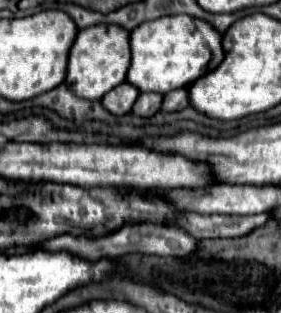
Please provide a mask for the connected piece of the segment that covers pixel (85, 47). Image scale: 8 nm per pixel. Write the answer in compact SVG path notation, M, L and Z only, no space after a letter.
M88 26L78 32L70 50L66 76L66 84L76 96L100 100L106 92L124 82L124 74L128 72L128 62L132 56L128 50L128 34L130 32L122 26Z

